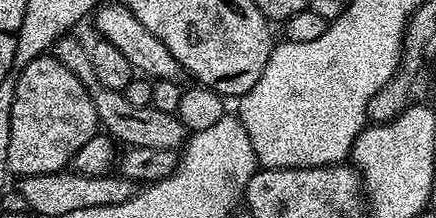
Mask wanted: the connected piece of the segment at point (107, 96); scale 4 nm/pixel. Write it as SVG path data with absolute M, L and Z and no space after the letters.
M69 33L63 39L53 44L53 56L66 65L87 89L87 95L94 105L97 122L101 128L119 144L131 147L150 147L152 149L181 148L186 139L186 132L175 114L158 111L154 106L135 107L126 101L123 92L106 89L95 76L93 59L87 44L75 39L75 34Z

